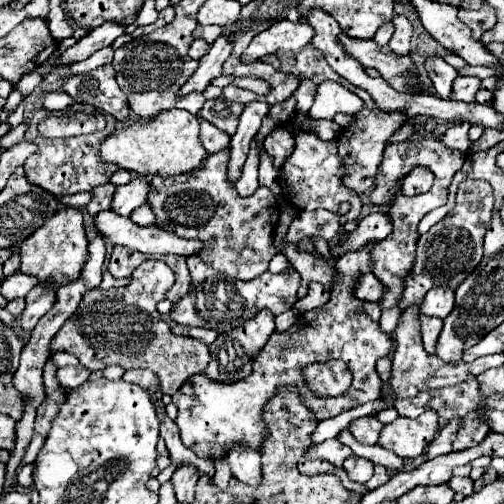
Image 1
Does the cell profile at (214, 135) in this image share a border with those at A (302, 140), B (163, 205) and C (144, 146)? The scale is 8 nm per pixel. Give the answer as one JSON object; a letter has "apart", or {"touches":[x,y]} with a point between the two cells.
{"A":"apart","B":{"touches":[218,150]},"C":{"touches":[199,136]}}

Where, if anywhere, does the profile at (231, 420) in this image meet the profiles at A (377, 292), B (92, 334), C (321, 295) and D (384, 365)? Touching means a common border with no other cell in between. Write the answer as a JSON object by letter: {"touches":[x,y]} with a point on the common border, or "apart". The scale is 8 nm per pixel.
{"A":{"touches":[356,286]},"B":{"touches":[187,381]},"C":{"touches":[318,307]},"D":{"touches":[378,372]}}

